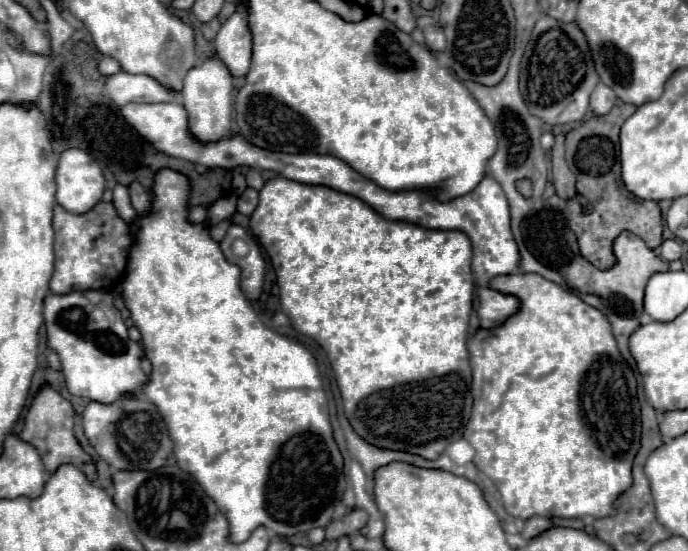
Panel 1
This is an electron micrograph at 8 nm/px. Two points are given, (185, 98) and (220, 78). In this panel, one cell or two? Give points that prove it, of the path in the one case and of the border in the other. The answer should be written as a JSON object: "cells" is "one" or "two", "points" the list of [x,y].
{"cells":"one","points":[[197,78]]}

